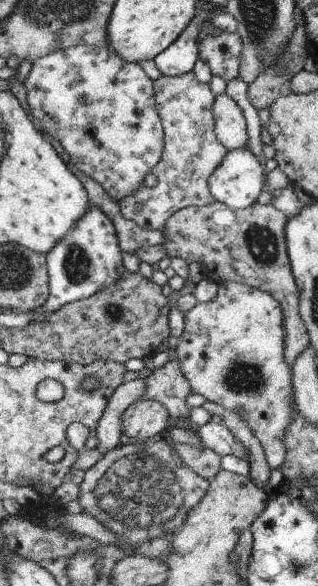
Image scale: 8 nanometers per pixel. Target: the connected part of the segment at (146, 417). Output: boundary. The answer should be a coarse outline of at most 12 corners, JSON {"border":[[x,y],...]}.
{"border":[[156,400],[131,403],[121,419],[123,441],[164,436],[167,409]]}

